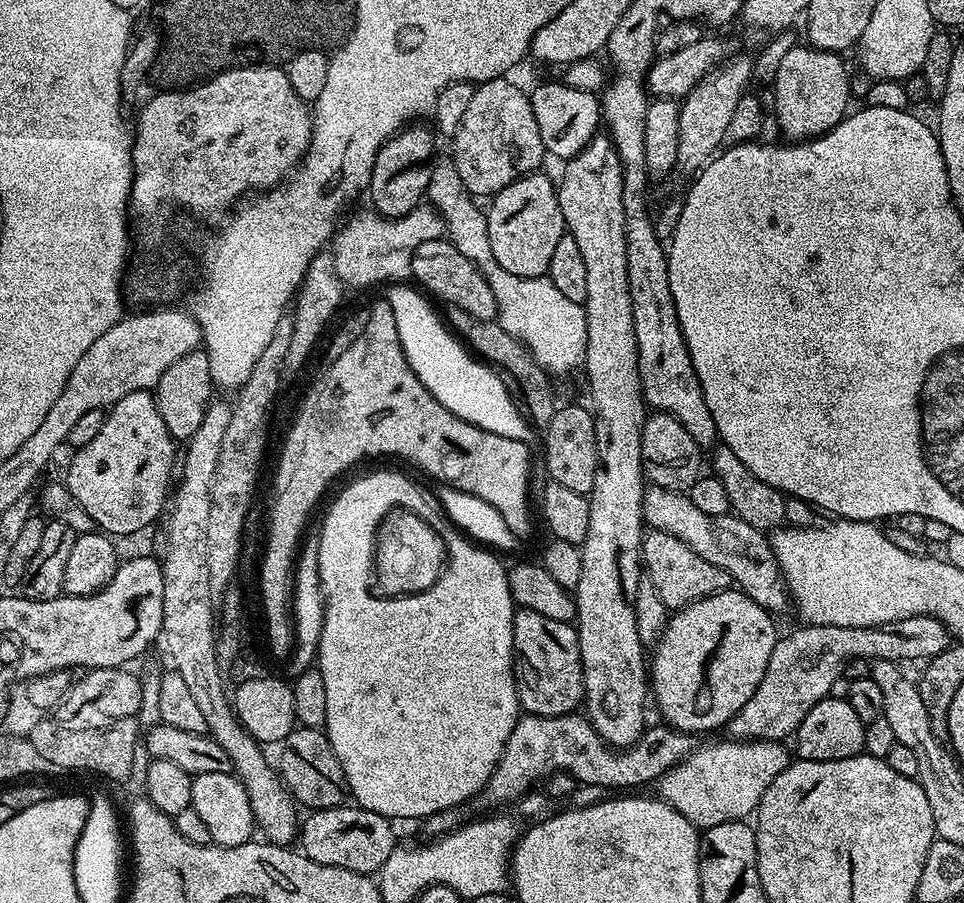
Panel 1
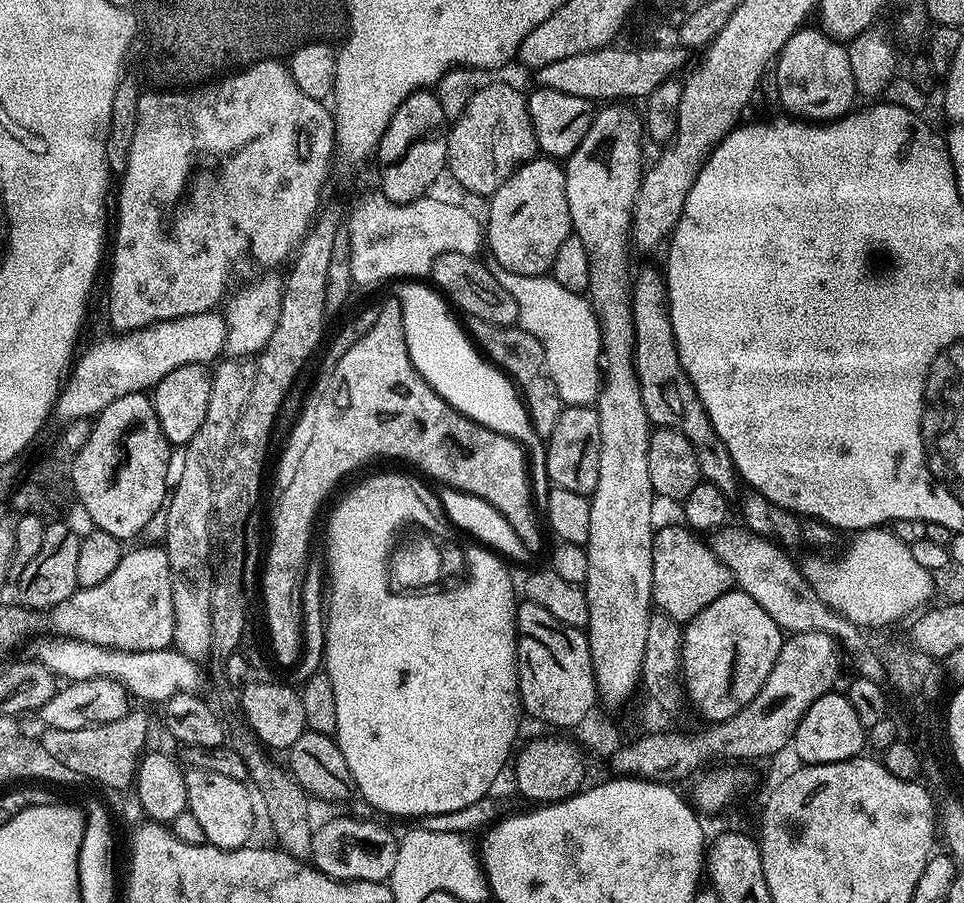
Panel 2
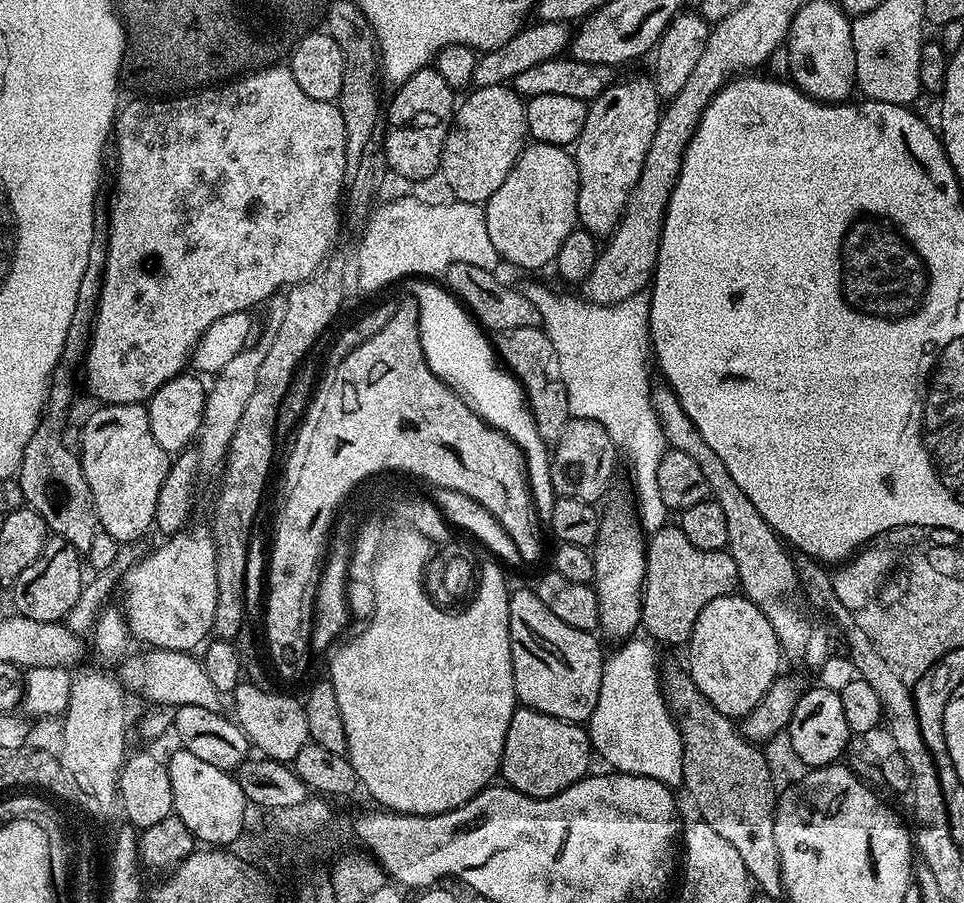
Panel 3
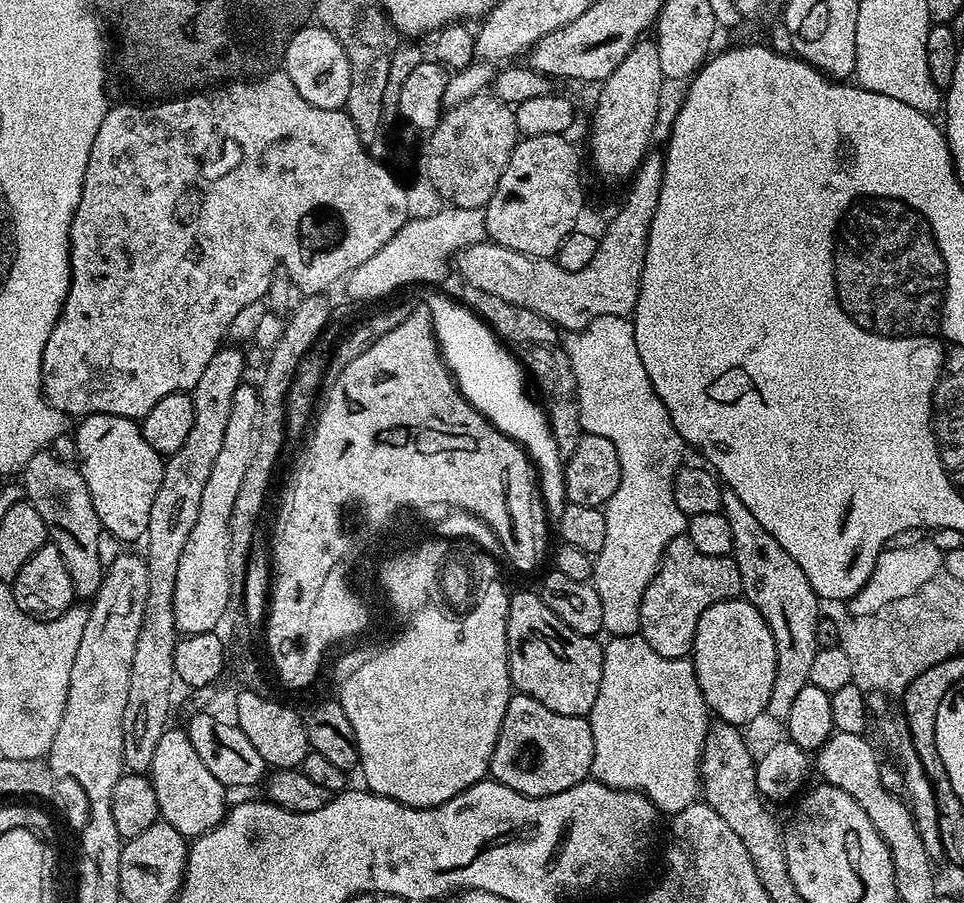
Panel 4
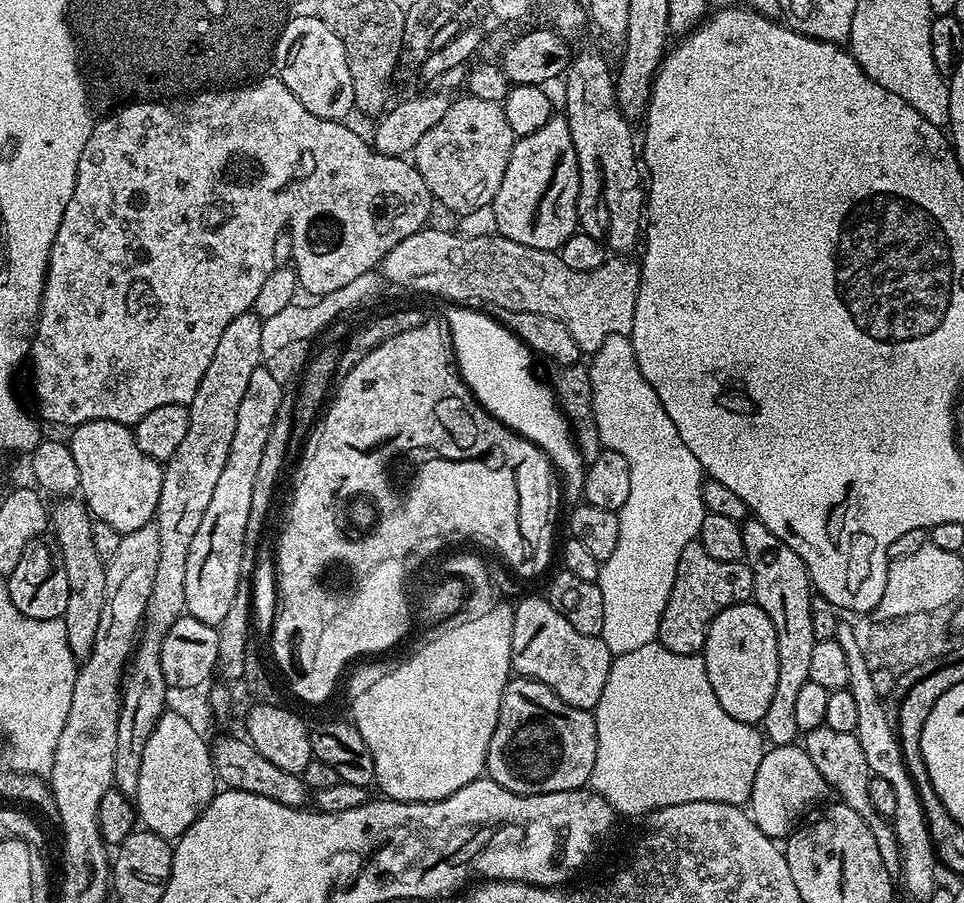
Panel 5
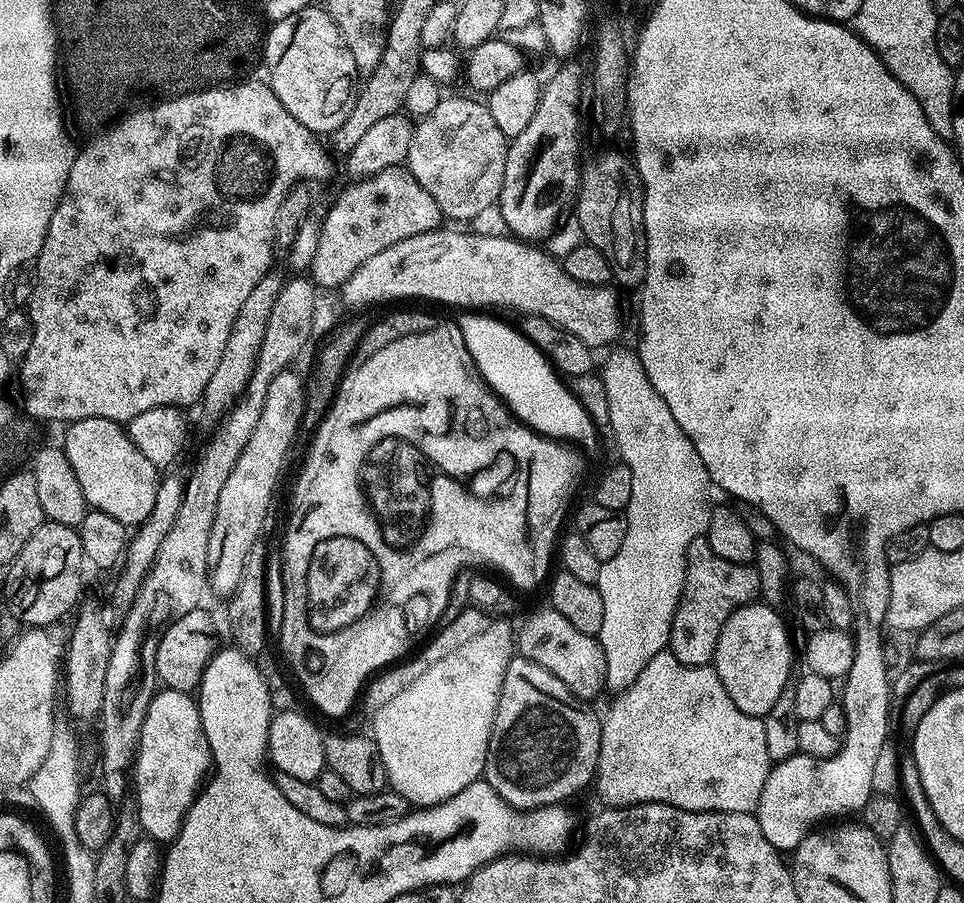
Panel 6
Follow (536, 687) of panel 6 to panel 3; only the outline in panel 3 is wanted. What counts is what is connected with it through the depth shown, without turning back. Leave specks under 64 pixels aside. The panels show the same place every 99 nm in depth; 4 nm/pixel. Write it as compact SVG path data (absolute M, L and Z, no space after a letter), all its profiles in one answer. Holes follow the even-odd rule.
M520 706L506 730L499 775L516 792L537 798L556 796L589 775L591 760L594 760L594 749L587 727Z

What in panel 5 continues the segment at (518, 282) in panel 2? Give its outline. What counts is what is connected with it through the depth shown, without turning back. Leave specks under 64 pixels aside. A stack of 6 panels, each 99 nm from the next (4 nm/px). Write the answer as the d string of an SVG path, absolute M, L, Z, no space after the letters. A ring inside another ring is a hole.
M628 336L606 338L606 342L591 360L588 373L592 383L594 422L598 424L601 445L607 451L622 454L622 458L626 458L630 466L630 498L626 498L626 502L620 507L614 554L602 561L598 581L602 590L602 630L599 637L606 642L613 654L621 656L640 646L646 646L658 637L660 618L674 586L678 558L682 558L684 547L693 543L700 535L705 514L702 486L706 473L698 458L690 454L686 442L682 442L682 434L674 430L674 422L670 422L670 414L666 414L658 394L654 394L654 386L646 382Z

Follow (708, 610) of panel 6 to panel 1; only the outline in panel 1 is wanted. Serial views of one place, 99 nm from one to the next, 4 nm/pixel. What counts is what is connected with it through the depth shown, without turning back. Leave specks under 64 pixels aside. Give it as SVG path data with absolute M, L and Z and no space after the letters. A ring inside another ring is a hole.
M645 531L642 564L647 576L654 584L658 598L669 610L683 610L704 596L725 591L733 583L730 573L706 562L698 554L694 554L689 544L665 532Z

